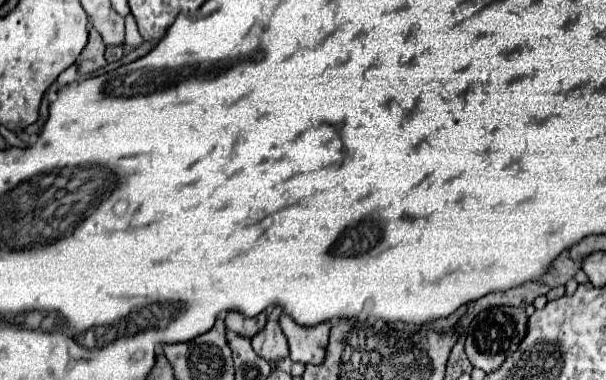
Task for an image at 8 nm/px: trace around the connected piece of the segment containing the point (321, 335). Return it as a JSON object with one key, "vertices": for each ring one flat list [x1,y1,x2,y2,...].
{"vertices":[[281,314,279,318,281,330,287,336,289,342,289,358,293,362,323,362,325,348,329,340,329,322,317,324,317,326,299,326,295,320,291,320,287,314]]}

